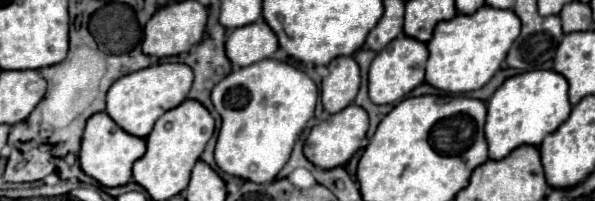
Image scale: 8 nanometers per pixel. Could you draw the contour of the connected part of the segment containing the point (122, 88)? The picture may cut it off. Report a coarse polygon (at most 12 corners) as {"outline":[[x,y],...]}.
{"outline":[[158,64],[116,80],[106,114],[146,138],[188,98],[192,70]]}

